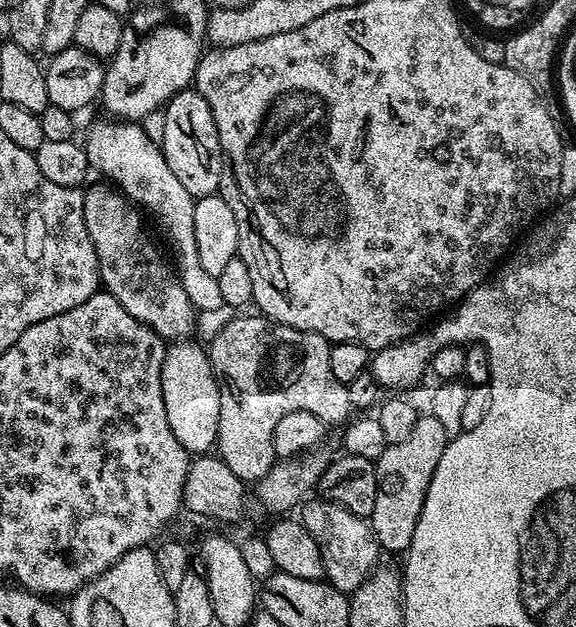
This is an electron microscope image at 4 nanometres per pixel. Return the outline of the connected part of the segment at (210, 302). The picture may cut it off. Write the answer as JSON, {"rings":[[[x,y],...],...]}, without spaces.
{"rings":[[[132,120],[107,121],[98,123],[88,134],[86,149],[89,167],[95,173],[97,170],[100,173],[97,175],[103,176],[109,183],[115,184],[125,198],[145,211],[148,209],[160,221],[160,230],[168,237],[168,246],[173,254],[171,257],[178,267],[180,283],[182,288],[186,288],[186,296],[190,296],[192,307],[198,312],[206,308],[222,308],[225,304],[222,292],[218,292],[216,278],[210,276],[202,264],[198,264],[198,250],[194,244],[196,199],[170,172],[161,147],[147,138],[140,124]]]}

